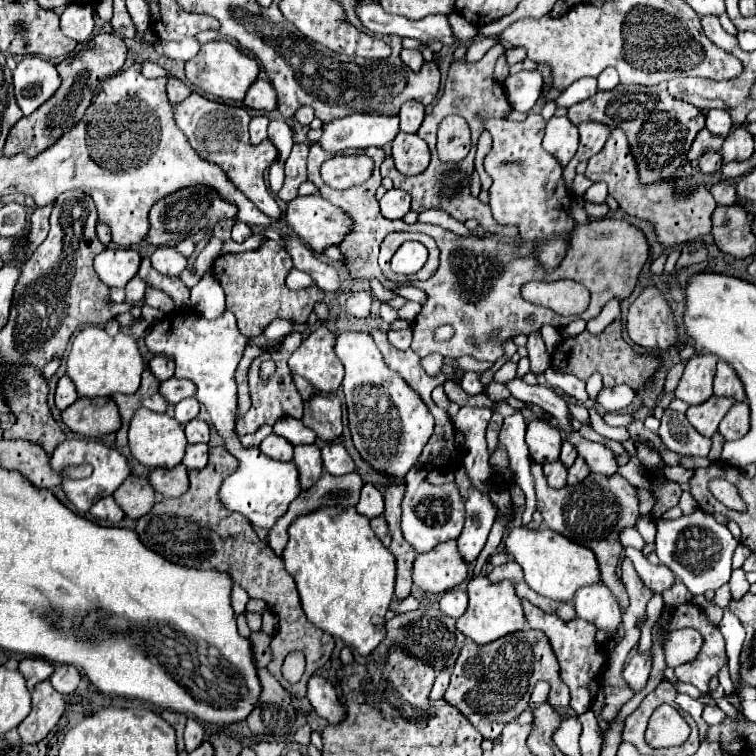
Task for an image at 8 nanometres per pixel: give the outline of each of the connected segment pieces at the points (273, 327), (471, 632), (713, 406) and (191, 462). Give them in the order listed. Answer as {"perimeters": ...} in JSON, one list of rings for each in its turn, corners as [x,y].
{"perimeters":[[[[274,319],[270,325],[266,325],[264,337],[274,343],[274,341],[280,341],[280,339],[282,339],[286,333],[290,333],[290,331],[304,333],[306,327],[306,323],[299,324],[288,319]]],[[[478,575],[474,579],[470,579],[468,583],[468,597],[470,597],[470,605],[466,609],[466,613],[458,619],[456,627],[474,643],[478,645],[486,645],[496,641],[498,637],[512,633],[512,631],[520,631],[526,629],[526,617],[520,605],[518,595],[514,593],[514,585],[510,581],[500,581],[500,583],[490,583],[486,579],[486,575]]],[[[712,395],[708,401],[688,407],[686,417],[698,433],[702,433],[704,437],[712,437],[718,431],[718,423],[722,421],[722,417],[728,413],[732,405],[734,405],[732,399]]],[[[198,443],[198,445],[188,445],[186,455],[184,455],[184,465],[186,469],[202,469],[208,461],[208,445]]]]}

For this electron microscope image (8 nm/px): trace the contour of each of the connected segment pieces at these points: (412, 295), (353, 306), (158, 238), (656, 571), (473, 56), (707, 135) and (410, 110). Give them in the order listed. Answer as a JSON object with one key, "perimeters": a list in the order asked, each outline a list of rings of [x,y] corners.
{"perimeters":[[[[402,285],[402,287],[398,287],[398,289],[394,289],[400,297],[406,297],[408,301],[416,301],[416,303],[420,303],[420,305],[424,305],[426,303],[426,293],[422,291],[422,289],[418,289],[418,287],[412,287],[412,285]]],[[[358,291],[346,299],[346,311],[356,319],[364,319],[370,315],[370,303],[372,303],[372,297],[364,291]]],[[[188,187],[164,197],[150,209],[150,231],[146,235],[146,241],[152,245],[174,245],[182,239],[188,239],[190,233],[198,233],[200,229],[212,227],[224,219],[232,219],[234,215],[234,205],[222,201],[216,191],[208,187]]],[[[626,547],[624,549],[626,557],[632,559],[638,575],[642,577],[642,581],[654,591],[654,593],[664,593],[666,589],[670,589],[676,581],[674,573],[670,573],[670,569],[666,569],[666,565],[652,564],[644,555],[642,551],[634,547]]],[[[482,39],[482,41],[476,41],[476,43],[472,43],[470,47],[468,47],[468,51],[466,51],[466,61],[478,61],[492,45],[496,43],[496,39]]],[[[702,129],[702,131],[696,135],[696,139],[694,139],[694,143],[692,143],[690,151],[688,151],[688,161],[700,159],[706,151],[720,151],[722,141],[724,141],[722,137],[716,137],[716,135],[710,133],[708,129]]],[[[406,101],[398,113],[400,117],[400,129],[404,133],[416,133],[424,119],[424,105],[418,101]]]]}

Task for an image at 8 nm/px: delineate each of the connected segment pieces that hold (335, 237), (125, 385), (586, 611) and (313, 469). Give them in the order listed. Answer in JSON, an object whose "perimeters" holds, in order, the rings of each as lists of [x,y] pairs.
{"perimeters":[[[[308,195],[296,197],[288,203],[282,223],[288,225],[310,249],[322,253],[324,247],[338,245],[342,241],[352,221],[330,201],[318,195]]],[[[84,327],[72,341],[66,363],[66,375],[70,375],[70,379],[74,381],[78,397],[110,397],[116,393],[136,393],[142,369],[144,359],[138,351],[136,339],[128,333],[110,337],[102,327]]],[[[604,583],[578,589],[574,607],[580,619],[590,621],[592,625],[596,625],[596,629],[610,633],[610,639],[616,639],[618,625],[622,623],[622,611]]],[[[300,445],[294,447],[294,463],[300,471],[300,485],[302,489],[308,489],[318,481],[318,477],[324,473],[320,447],[318,445]]]]}

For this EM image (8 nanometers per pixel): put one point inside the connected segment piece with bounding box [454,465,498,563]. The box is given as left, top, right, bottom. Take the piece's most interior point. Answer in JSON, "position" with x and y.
{"position":[480,513]}

